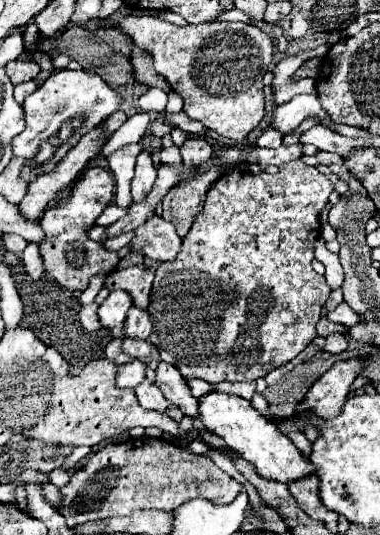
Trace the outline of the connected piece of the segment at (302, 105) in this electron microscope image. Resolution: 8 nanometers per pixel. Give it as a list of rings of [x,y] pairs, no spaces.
[[[303,93],[303,95],[293,97],[289,103],[275,107],[269,127],[277,129],[277,131],[281,131],[285,135],[285,133],[291,133],[295,127],[299,127],[299,123],[305,117],[309,117],[309,115],[319,117],[321,125],[329,125],[331,123],[329,115],[323,113],[323,107],[321,107],[317,95],[315,93],[311,93],[311,95]]]

